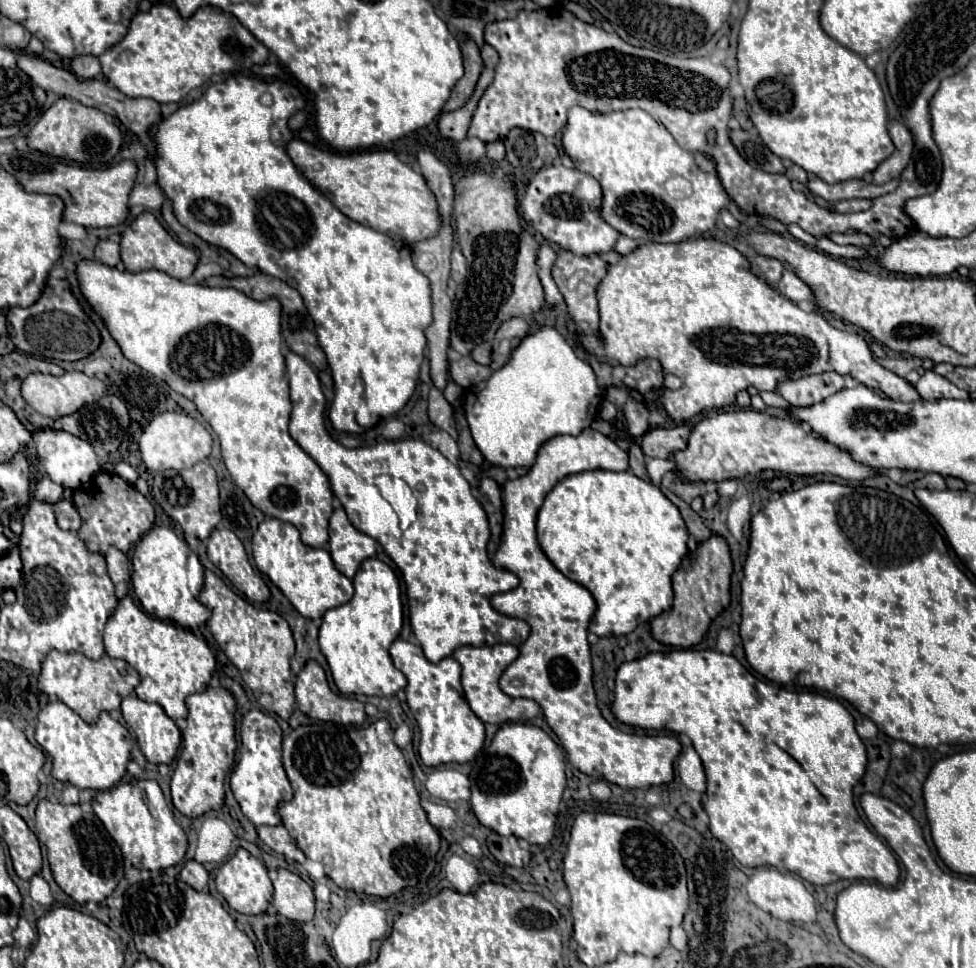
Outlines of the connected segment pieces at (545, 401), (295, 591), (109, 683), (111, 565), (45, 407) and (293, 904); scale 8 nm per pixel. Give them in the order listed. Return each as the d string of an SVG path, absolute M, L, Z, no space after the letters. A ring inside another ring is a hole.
M539 327L529 333L513 351L507 365L495 371L487 381L471 387L465 397L465 415L471 435L483 457L499 467L531 467L539 447L555 435L579 435L597 417L601 389L589 363L577 357L575 349L553 327Z
M265 519L259 523L253 535L253 559L257 569L265 573L307 619L319 619L327 609L339 607L353 597L353 583L337 571L329 551L303 545L297 527L291 523L279 519Z
M51 651L49 659L45 657L41 663L39 689L43 693L47 693L49 697L63 701L83 721L93 725L101 711L119 709L121 699L131 693L131 687L125 681L129 671L125 671L125 669L127 669L127 663L123 663L121 659L111 659L109 655L103 655L101 659L93 661L93 659L87 659L85 655L79 655L79 653Z
M109 547L107 553L105 553L105 559L107 559L109 577L111 577L111 581L115 583L117 595L119 595L119 597L127 595L127 591L129 591L129 581L131 581L127 555L121 553L117 547Z
M73 371L73 373L65 373L61 377L53 377L53 375L43 375L43 373L31 373L21 387L21 395L23 399L43 417L51 417L51 419L59 419L63 415L71 415L75 413L79 407L83 407L89 401L101 399L105 393L105 385L95 379L95 377L87 377L85 373Z
M287 869L277 871L277 879L273 881L275 893L271 905L279 915L291 921L311 921L315 913L315 895L313 887L305 883L297 873Z

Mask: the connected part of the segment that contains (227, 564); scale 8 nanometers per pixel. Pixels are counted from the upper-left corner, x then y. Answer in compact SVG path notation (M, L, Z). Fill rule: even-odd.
M223 527L215 529L207 539L207 555L251 603L269 601L271 591L267 583L251 567L245 547L233 531Z

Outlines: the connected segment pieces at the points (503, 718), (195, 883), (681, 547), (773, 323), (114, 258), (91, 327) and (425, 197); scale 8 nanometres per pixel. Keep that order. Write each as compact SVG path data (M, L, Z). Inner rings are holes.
M497 643L493 647L459 647L453 657L463 667L463 691L469 707L483 723L507 723L507 721L531 721L541 707L531 699L513 699L499 689L501 673L519 657L519 649L511 643Z
M187 861L187 863L183 865L183 869L181 869L179 877L181 877L187 885L195 887L197 891L203 891L203 889L207 887L207 881L209 881L207 871L205 871L205 869L203 869L203 865L201 865L201 863L197 863L197 861Z
M585 471L569 475L549 491L537 517L537 539L545 555L563 575L593 593L597 611L589 631L599 637L627 635L639 623L671 609L671 575L689 555L687 537L689 531L677 505L673 505L651 481L643 481L629 471Z
M699 237L695 241L669 245L645 243L633 253L625 255L619 263L609 265L597 295L601 339L581 337L583 345L607 363L619 361L621 365L633 365L639 359L653 357L663 365L665 373L681 377L681 389L653 393L653 405L665 409L677 423L687 421L703 411L733 405L735 395L749 385L757 391L775 391L783 379L801 379L827 371L851 375L871 389L881 389L895 401L919 399L919 393L909 381L875 361L869 343L861 335L831 327L817 311L805 313L793 301L775 291L763 277L755 275L745 255L715 239Z
M105 239L105 241L99 241L97 247L95 247L95 259L109 265L109 267L119 267L121 265L121 259L119 259L119 243L117 241L111 241L111 239Z
M51 277L47 287L37 303L31 307L13 307L7 315L9 337L17 349L27 355L43 359L61 359L61 361L79 361L89 357L101 345L101 333L91 317L83 311L81 303L71 291L69 281Z
M299 139L287 145L287 153L301 173L349 219L381 231L405 245L431 239L441 231L443 221L437 209L437 199L431 195L427 181L421 173L415 173L409 165L401 163L393 153L363 151L339 155L321 151Z

